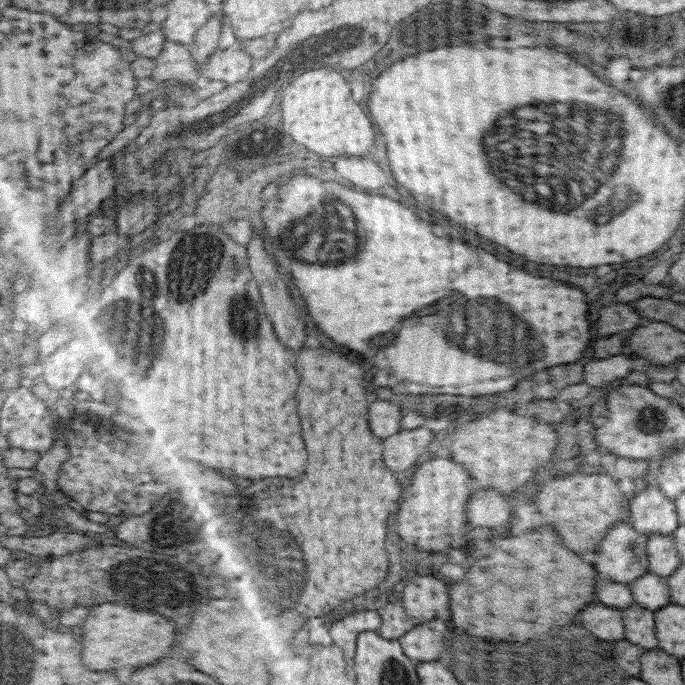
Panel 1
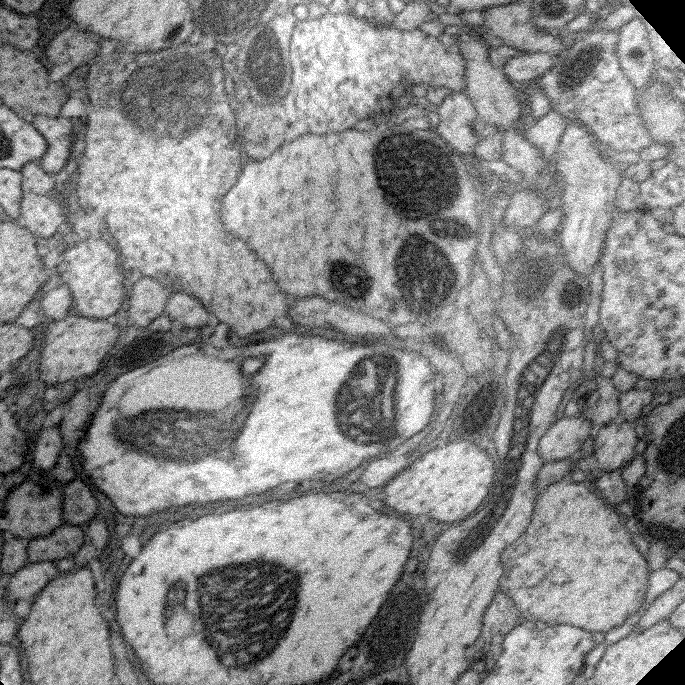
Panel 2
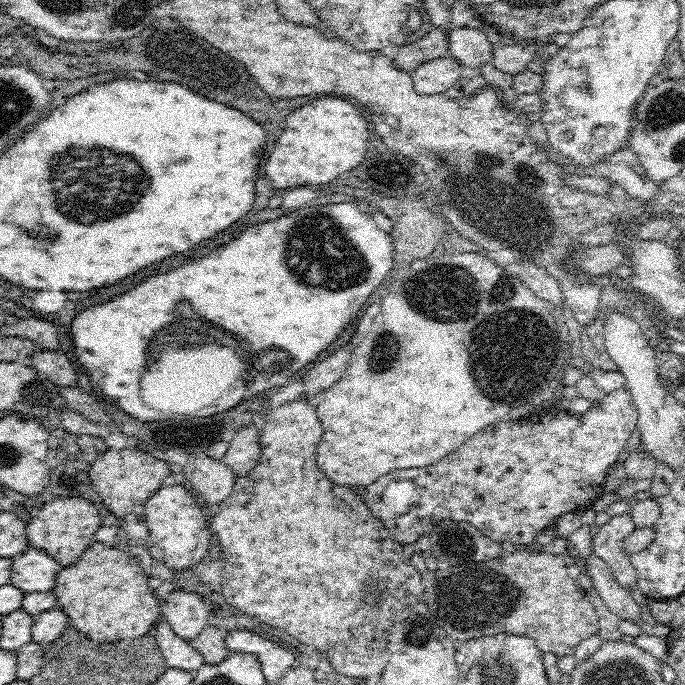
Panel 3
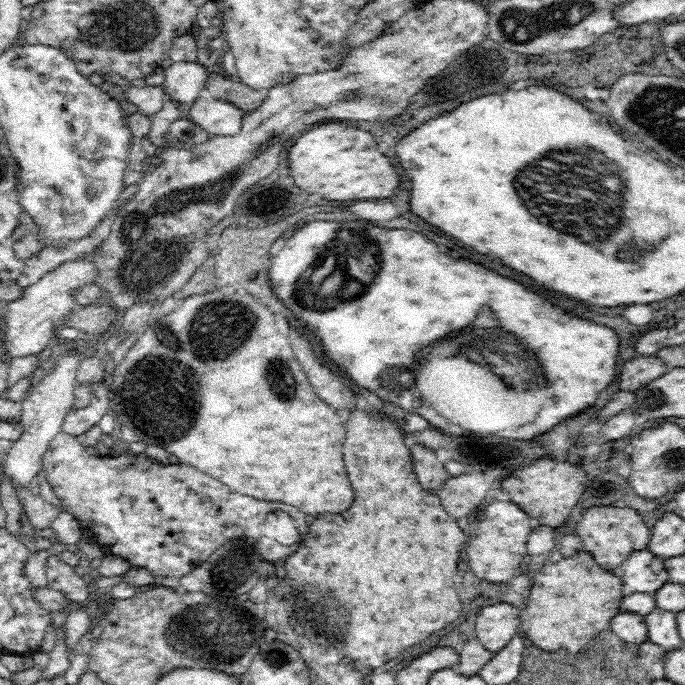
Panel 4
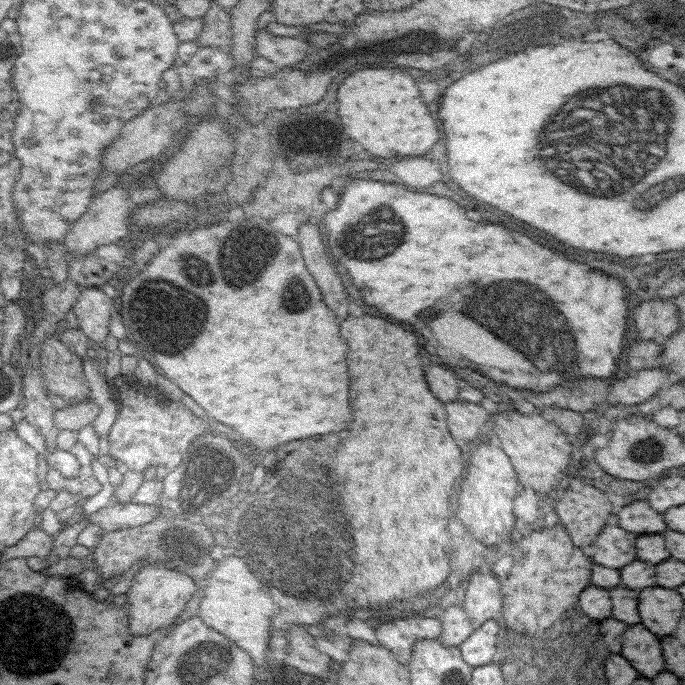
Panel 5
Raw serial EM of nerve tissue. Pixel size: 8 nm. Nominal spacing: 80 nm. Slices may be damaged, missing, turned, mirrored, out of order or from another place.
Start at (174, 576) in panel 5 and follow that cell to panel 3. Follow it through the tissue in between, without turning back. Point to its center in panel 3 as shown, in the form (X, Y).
(504, 670)

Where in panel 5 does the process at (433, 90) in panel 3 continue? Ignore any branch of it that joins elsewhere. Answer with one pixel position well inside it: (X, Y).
(288, 52)

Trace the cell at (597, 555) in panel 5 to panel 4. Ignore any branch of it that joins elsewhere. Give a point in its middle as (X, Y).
(643, 573)

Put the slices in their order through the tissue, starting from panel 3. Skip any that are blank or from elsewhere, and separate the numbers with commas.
3, 4, 2, 1, 5

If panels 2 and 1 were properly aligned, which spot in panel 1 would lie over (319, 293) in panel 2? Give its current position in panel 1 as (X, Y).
(273, 347)

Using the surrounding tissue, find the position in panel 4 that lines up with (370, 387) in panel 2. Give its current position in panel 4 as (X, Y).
(333, 282)

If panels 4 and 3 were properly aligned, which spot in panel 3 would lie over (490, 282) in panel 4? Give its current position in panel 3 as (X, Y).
(179, 274)

